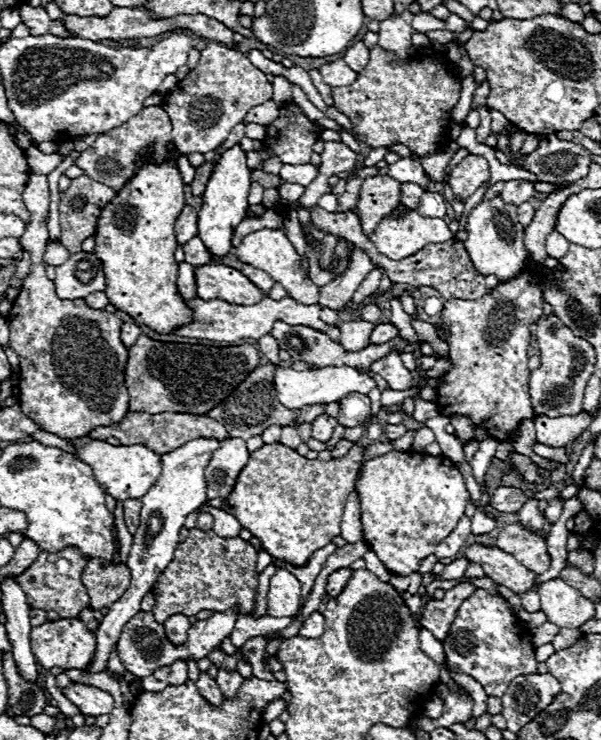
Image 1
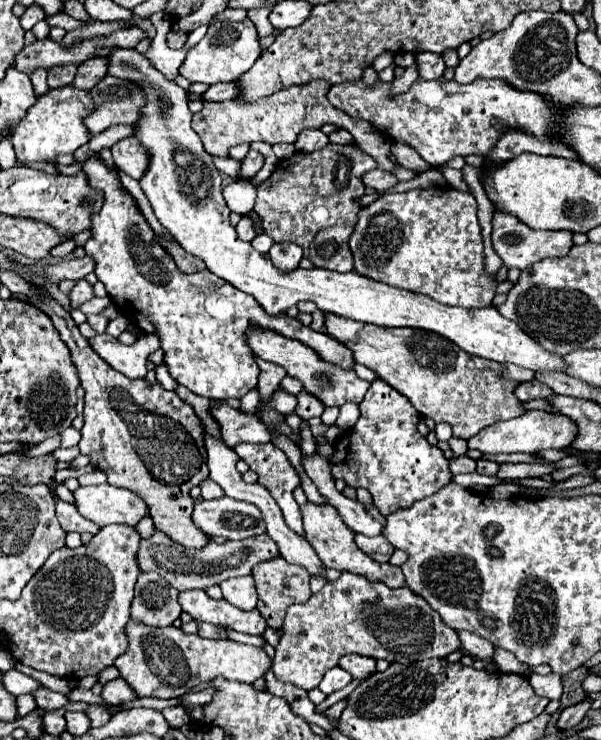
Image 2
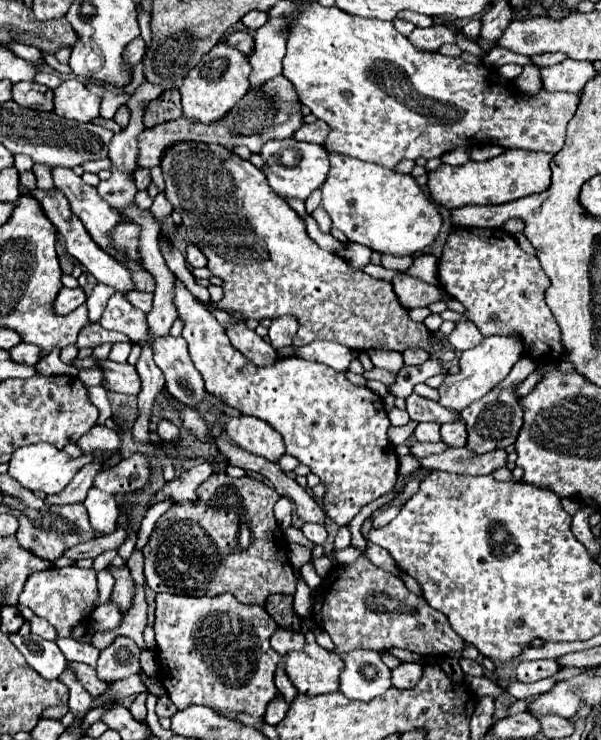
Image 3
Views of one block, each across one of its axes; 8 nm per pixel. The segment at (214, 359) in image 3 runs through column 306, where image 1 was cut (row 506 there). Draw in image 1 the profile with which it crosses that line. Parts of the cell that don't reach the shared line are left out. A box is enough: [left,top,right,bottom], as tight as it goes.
[356,450,470,576]

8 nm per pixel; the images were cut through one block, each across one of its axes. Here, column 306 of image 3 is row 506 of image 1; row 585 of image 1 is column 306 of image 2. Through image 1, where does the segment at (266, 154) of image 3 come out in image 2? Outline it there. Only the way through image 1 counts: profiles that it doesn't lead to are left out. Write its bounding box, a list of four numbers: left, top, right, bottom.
[294,130,330,154]

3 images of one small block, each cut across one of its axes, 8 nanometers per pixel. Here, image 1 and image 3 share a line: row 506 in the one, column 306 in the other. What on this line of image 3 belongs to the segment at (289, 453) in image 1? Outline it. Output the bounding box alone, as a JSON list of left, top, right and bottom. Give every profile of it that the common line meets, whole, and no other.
[162,142,444,354]

